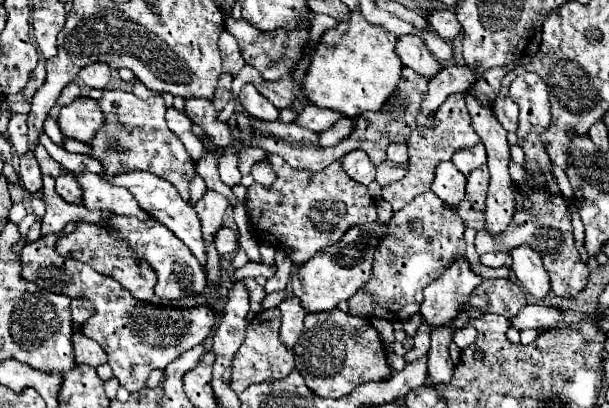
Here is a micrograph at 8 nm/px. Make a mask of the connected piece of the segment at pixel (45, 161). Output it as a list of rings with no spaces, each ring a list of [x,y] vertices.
[[[38,143],[38,145],[34,145],[34,155],[36,155],[36,159],[38,159],[38,163],[40,163],[40,169],[42,169],[42,173],[46,173],[46,175],[52,175],[52,177],[58,177],[58,175],[64,175],[64,169],[48,155],[48,151],[44,149],[44,145],[42,143]]]

